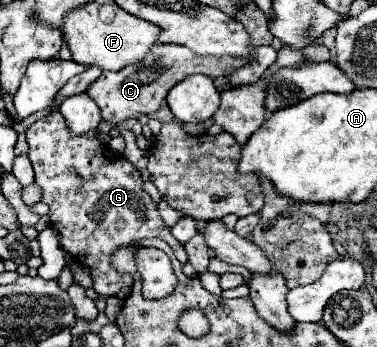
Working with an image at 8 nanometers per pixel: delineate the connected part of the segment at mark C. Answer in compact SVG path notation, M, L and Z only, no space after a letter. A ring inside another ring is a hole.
M155 44L141 62L125 66L119 72L103 72L93 86L89 86L89 96L97 102L101 108L103 120L111 124L121 124L129 118L139 118L141 114L155 114L165 100L167 92L185 80L187 76L193 74L203 74L209 78L221 78L229 76L237 68L245 66L245 58L235 58L235 56L201 56L189 50L187 46L181 44Z

